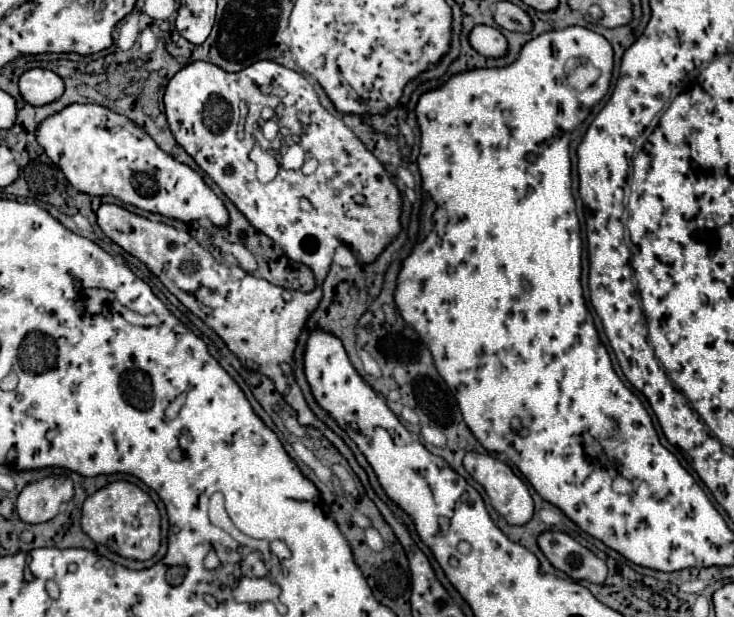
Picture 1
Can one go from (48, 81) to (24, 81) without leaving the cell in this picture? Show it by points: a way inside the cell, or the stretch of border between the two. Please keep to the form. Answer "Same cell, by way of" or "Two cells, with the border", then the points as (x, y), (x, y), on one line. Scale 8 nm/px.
Same cell, by way of (44, 86)

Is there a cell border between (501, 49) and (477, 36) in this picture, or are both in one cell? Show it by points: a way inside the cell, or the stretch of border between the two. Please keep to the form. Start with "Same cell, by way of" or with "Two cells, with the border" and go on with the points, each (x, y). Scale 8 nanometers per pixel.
Same cell, by way of (489, 43)

